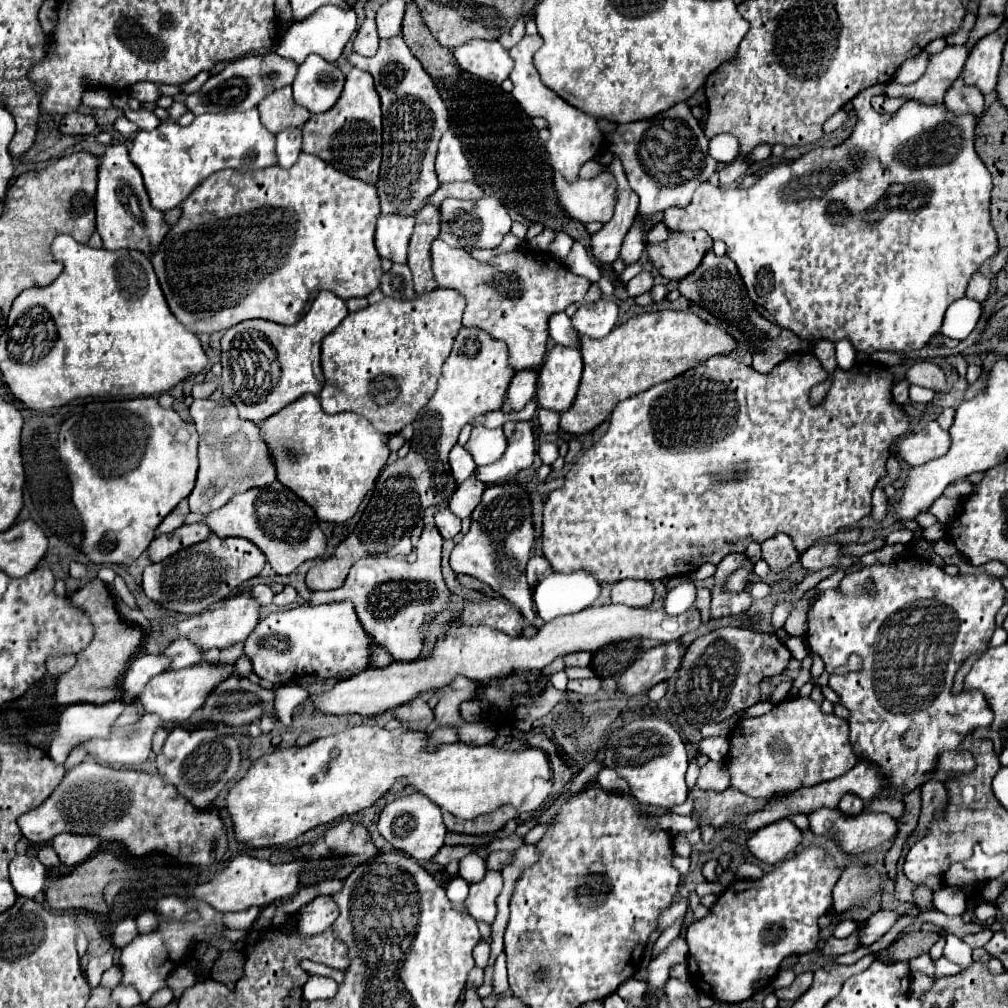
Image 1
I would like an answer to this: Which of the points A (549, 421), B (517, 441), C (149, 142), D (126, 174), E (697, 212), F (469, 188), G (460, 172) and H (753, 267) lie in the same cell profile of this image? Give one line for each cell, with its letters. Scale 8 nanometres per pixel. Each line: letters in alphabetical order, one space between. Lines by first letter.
A
B
C
D
E H
F
G

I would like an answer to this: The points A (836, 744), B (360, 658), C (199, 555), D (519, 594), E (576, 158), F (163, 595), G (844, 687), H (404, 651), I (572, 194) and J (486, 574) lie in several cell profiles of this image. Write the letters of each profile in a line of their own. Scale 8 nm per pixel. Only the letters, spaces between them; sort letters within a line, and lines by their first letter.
A
B
C F
D J
E
G
H
I

